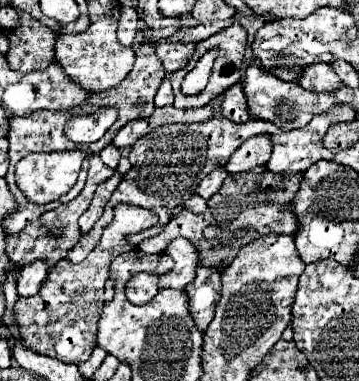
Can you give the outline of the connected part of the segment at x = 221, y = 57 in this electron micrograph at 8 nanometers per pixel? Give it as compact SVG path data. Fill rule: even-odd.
M237 19L233 21L233 25L231 25L231 27L227 27L227 29L219 31L219 33L215 33L215 35L207 37L207 39L205 39L205 41L201 41L201 43L197 43L197 45L195 45L195 53L193 53L193 57L189 59L189 63L187 63L183 69L179 69L179 71L171 73L171 83L173 83L173 93L175 93L175 103L173 103L173 105L177 105L179 109L205 107L205 105L207 105L207 103L211 103L217 95L221 95L221 91L225 91L225 89L229 89L231 85L239 83L239 81L241 81L241 63L243 63L245 47L247 47L247 31L243 29L243 25L241 25ZM215 45L219 47L219 53L217 53L217 59L215 59L215 65L213 65L213 73L211 73L211 79L209 79L207 87L205 87L199 95L195 95L195 97L185 97L185 95L181 93L181 81L183 81L183 77L185 77L185 73L187 73L187 71L191 71L191 69L193 69L193 65L197 63L197 59L199 59L199 57L201 57L207 49L211 49L211 47L215 47Z

